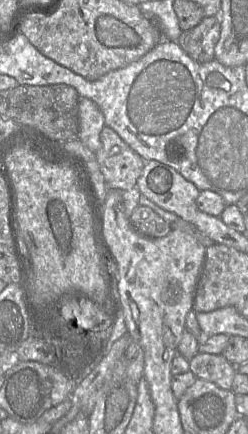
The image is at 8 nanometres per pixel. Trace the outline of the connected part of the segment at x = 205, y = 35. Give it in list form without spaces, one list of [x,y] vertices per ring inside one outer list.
[[[204,17],[197,26],[182,32],[177,42],[192,59],[206,63],[215,59],[220,32],[220,17]]]

